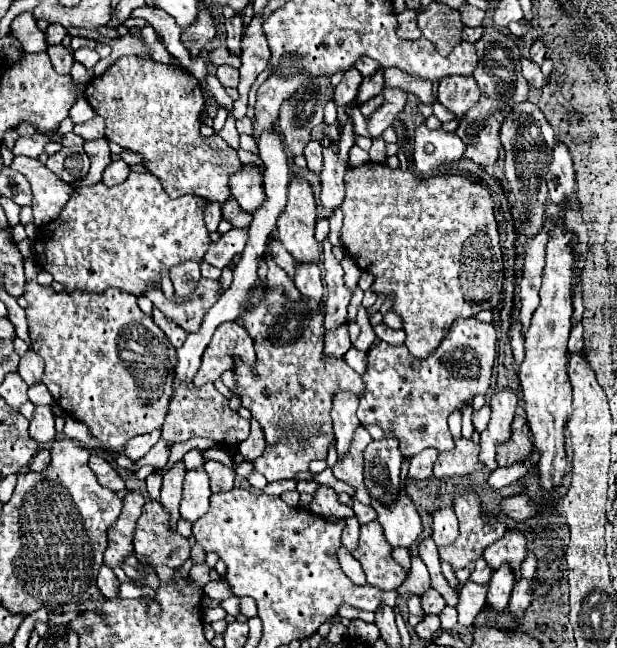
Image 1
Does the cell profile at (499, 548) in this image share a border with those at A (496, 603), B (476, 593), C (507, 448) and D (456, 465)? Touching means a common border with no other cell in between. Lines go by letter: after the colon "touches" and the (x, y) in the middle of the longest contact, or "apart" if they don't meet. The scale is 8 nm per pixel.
A: touches (511, 568)
B: apart
C: apart
D: apart

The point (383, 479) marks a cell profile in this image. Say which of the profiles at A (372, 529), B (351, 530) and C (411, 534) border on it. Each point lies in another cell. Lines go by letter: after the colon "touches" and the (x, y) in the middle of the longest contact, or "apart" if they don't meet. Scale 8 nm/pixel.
A: apart
B: apart
C: touches (396, 492)

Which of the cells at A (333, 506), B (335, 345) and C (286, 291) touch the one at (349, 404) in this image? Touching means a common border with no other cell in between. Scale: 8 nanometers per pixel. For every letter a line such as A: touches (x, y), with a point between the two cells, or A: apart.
A: apart
B: apart
C: touches (331, 409)

